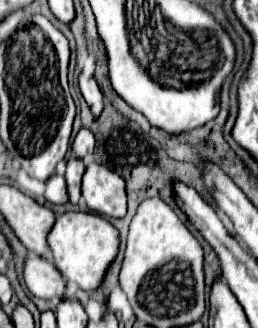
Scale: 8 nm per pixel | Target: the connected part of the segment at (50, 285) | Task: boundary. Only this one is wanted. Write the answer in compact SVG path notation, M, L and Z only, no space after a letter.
M28 255L24 265L26 287L40 299L62 301L66 299L66 281L52 261L38 255Z

